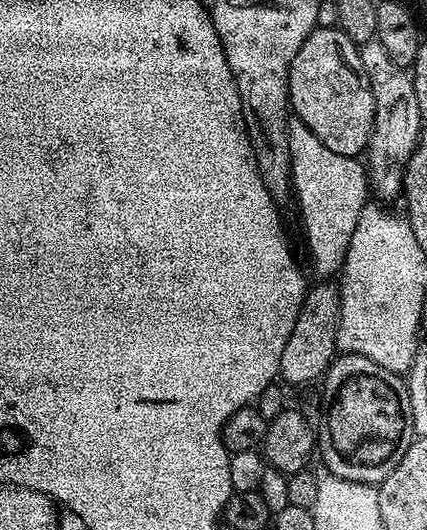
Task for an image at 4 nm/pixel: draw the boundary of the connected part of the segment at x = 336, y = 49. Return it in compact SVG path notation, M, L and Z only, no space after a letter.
M317 27L300 44L296 60L290 65L288 76L290 85L290 109L316 134L317 139L341 156L358 158L369 147L374 131L374 97L370 87L370 77L362 69L359 43L352 41L340 28Z

